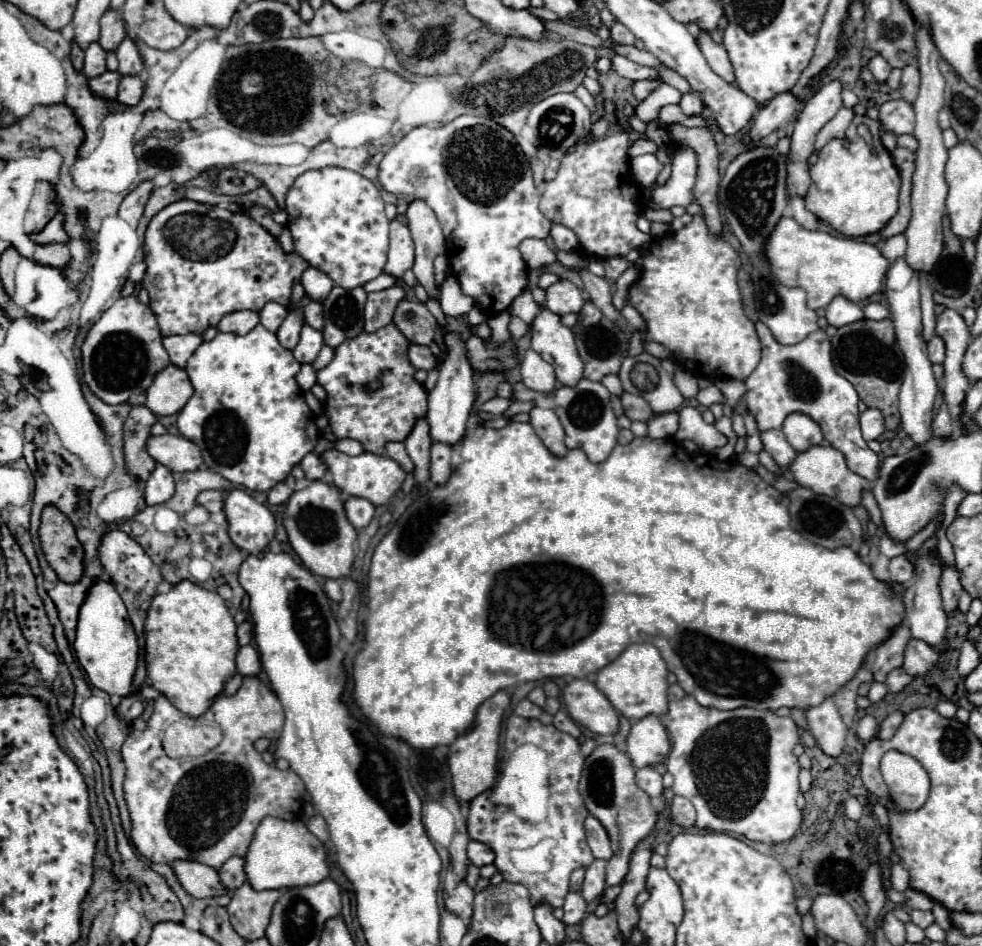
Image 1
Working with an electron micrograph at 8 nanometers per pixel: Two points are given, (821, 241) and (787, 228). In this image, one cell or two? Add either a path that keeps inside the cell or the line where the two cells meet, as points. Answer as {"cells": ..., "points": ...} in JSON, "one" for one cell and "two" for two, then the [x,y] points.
{"cells":"one","points":[[804,235]]}

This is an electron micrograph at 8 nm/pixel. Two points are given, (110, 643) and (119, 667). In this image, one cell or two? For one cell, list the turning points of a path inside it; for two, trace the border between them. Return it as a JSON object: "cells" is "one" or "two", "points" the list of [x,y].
{"cells":"one","points":[[114,656]]}

